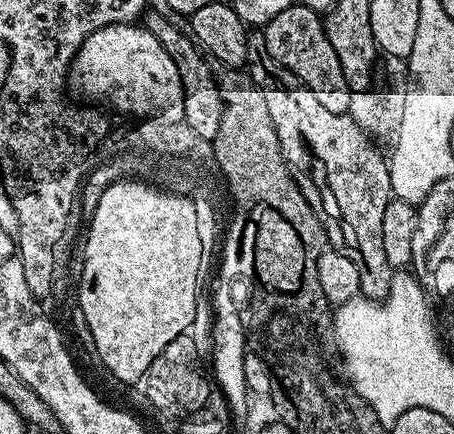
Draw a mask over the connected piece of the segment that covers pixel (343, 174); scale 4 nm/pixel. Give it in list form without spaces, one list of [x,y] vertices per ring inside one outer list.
[[[248,31],[245,71],[265,96],[266,105],[269,106],[269,115],[277,130],[284,161],[300,194],[304,196],[304,201],[323,223],[330,247],[337,248],[349,258],[353,258],[353,266],[357,266],[357,274],[361,274],[360,293],[369,300],[383,300],[387,296],[393,275],[389,258],[385,258],[385,245],[381,243],[381,222],[385,218],[385,206],[393,198],[389,164],[384,153],[382,156],[378,152],[376,141],[365,128],[347,114],[333,114],[333,110],[321,106],[313,90],[305,87],[289,69],[281,66],[281,62],[274,60],[265,51],[265,38],[262,31]]]

